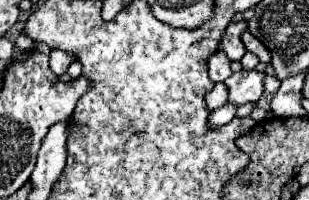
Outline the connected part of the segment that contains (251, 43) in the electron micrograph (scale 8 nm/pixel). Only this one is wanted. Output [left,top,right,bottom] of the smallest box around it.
[242,30,272,64]

